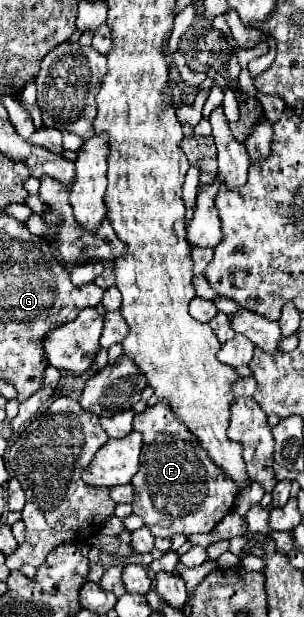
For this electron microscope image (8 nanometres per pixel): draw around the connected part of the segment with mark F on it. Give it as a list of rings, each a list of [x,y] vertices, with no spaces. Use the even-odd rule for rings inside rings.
[[[166,402],[150,406],[146,412],[136,414],[134,430],[142,434],[144,446],[140,454],[140,470],[132,478],[134,500],[132,512],[144,518],[152,536],[172,538],[174,534],[210,532],[234,508],[240,486],[218,470],[202,444],[186,424],[176,418]]]

